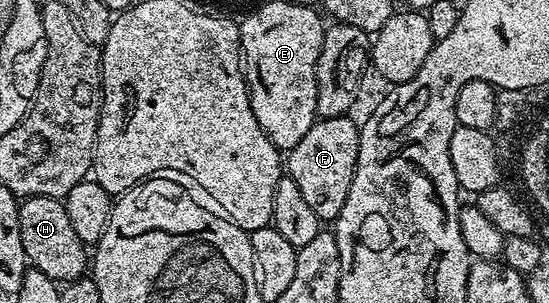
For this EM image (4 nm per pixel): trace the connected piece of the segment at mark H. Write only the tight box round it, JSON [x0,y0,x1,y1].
[17,196,89,284]

